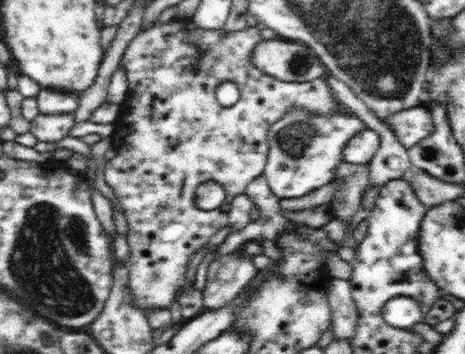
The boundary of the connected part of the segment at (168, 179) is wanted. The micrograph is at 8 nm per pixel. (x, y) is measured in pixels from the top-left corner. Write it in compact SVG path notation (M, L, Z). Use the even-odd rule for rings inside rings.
M172 19L167 23L160 23L155 20L148 28L141 29L140 32L127 44L127 47L122 53L119 60L119 72L121 82L128 86L128 91L124 101L121 103L121 117L114 121L115 129L112 134L112 149L114 150L115 157L106 161L104 168L105 181L113 188L115 195L118 198L119 204L123 207L123 214L129 226L126 239L129 245L129 257L125 261L126 269L128 270L128 289L132 293L132 302L141 311L149 311L151 307L159 307L167 309L175 301L177 289L186 286L185 273L187 273L187 266L191 257L207 244L209 238L215 234L219 229L229 226L229 210L231 207L231 200L239 194L246 191L247 184L259 175L264 173L266 161L268 158L269 142L267 142L267 133L272 123L280 120L285 112L288 112L295 106L301 106L305 110L309 110L311 114L332 114L343 110L343 106L334 98L329 84L325 79L317 78L311 81L304 82L284 82L263 73L259 68L253 66L249 62L249 57L253 53L259 41L262 40L261 27L254 22L249 24L242 30L223 32L223 29L205 29L197 26L193 20L190 19ZM223 81L233 81L237 84L239 89L239 100L230 107L223 107L215 97L215 89L223 83ZM206 181L215 181L223 186L226 191L225 201L215 209L209 211L197 208L195 204L195 192L199 185L204 184Z

